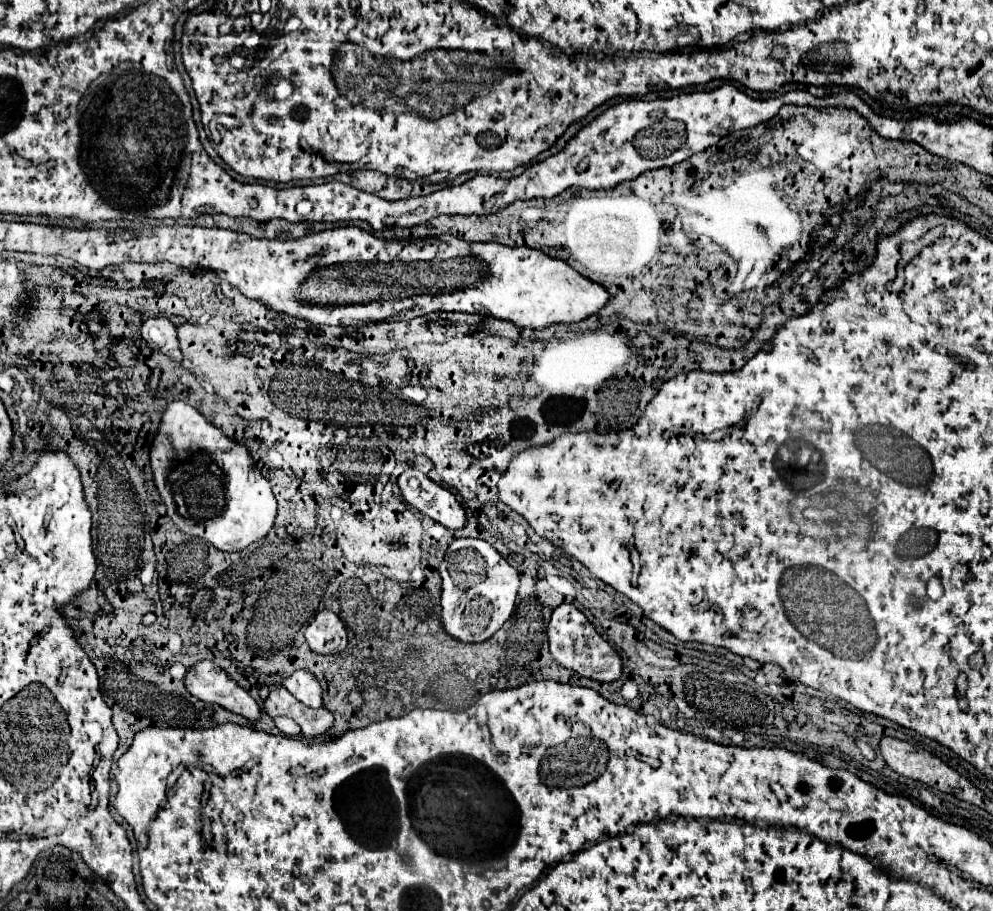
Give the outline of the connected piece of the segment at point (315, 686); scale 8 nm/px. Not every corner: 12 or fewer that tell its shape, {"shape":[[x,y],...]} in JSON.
{"shape":[[297,670],[281,682],[305,706],[321,706],[321,686]]}

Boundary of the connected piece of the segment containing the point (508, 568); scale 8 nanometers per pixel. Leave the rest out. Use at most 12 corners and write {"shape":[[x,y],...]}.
{"shape":[[487,542],[439,566],[441,628],[471,644],[513,614],[519,572]]}

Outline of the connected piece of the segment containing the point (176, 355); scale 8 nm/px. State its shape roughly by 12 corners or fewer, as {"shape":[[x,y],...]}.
{"shape":[[147,318],[141,336],[153,350],[183,360],[169,318]]}

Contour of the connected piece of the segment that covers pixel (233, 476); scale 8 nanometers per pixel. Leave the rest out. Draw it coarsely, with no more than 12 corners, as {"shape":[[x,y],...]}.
{"shape":[[169,402],[151,444],[167,516],[237,552],[277,500],[247,446]]}

